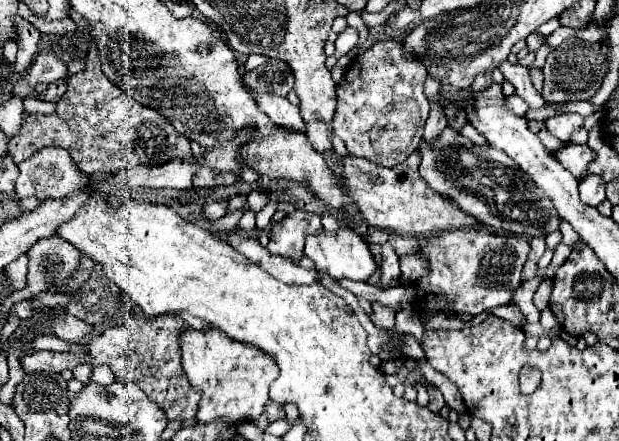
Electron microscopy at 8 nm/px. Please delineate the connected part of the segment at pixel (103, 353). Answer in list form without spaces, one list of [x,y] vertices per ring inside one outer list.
[[[179,313],[159,315],[151,319],[139,317],[139,321],[129,319],[123,325],[105,329],[101,335],[93,337],[91,343],[87,343],[85,351],[81,353],[53,353],[53,351],[27,353],[21,359],[21,365],[27,373],[29,371],[61,373],[65,369],[75,369],[81,363],[87,363],[93,369],[107,363],[117,381],[137,385],[153,403],[157,403],[165,411],[169,421],[175,421],[175,419],[189,421],[195,417],[199,393],[191,391],[191,385],[187,383],[187,377],[183,375],[181,359],[179,359],[179,335],[187,327],[189,325],[183,321]]]

